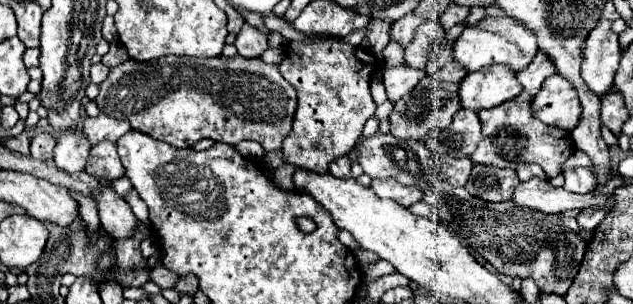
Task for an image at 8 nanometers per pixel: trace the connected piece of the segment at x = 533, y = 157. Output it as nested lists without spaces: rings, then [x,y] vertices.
[[[522,91],[518,97],[494,107],[480,109],[478,117],[482,123],[482,141],[476,151],[470,155],[472,163],[492,165],[492,167],[510,167],[516,169],[518,163],[538,163],[548,177],[556,177],[562,173],[562,165],[574,151],[572,135],[560,127],[552,127],[542,123],[532,115],[534,97]]]

